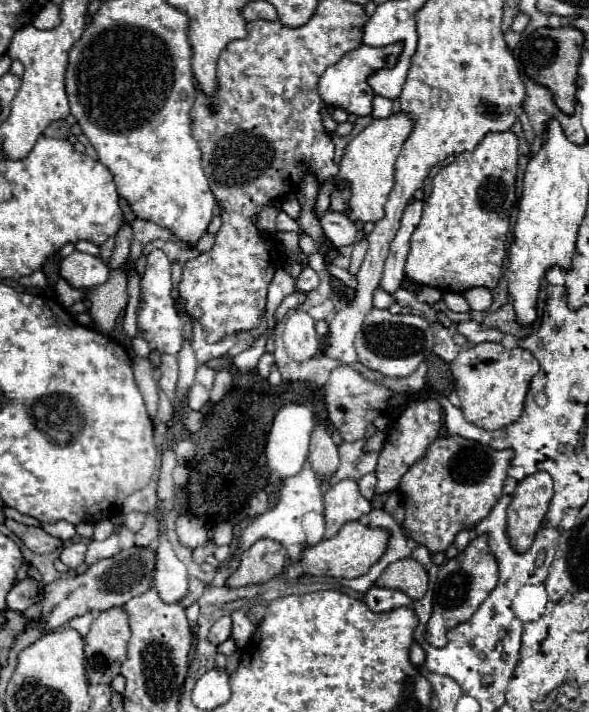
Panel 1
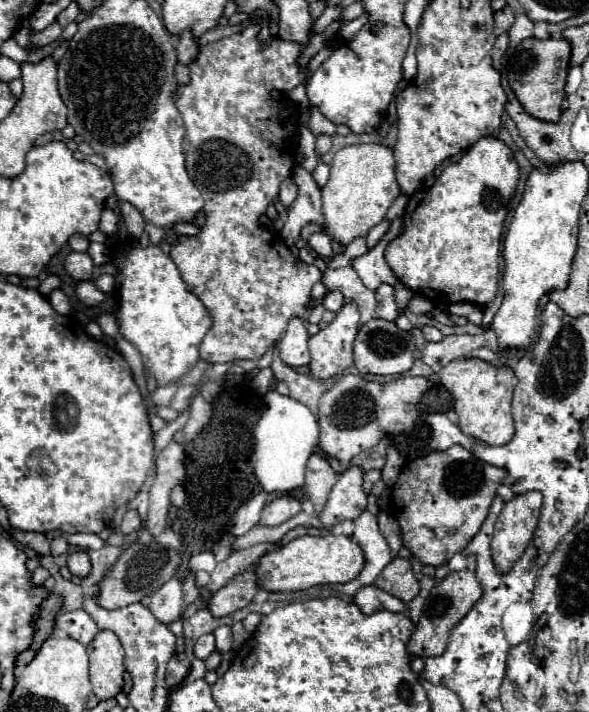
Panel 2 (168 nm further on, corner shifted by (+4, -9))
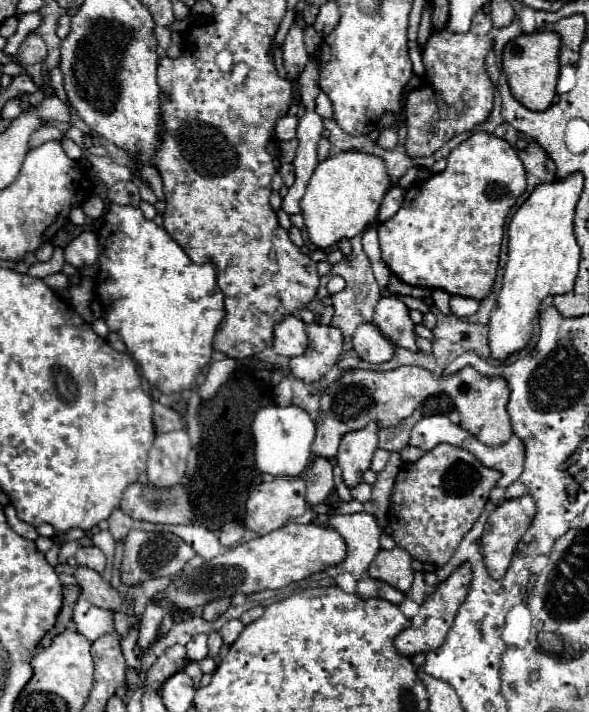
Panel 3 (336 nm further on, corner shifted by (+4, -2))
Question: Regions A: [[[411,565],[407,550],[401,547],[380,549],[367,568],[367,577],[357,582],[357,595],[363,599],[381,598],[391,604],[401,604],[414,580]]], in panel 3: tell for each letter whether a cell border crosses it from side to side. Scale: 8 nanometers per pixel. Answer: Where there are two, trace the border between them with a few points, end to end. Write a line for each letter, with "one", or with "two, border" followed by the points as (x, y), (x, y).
A: two, border (367, 576), (386, 581), (405, 593)

